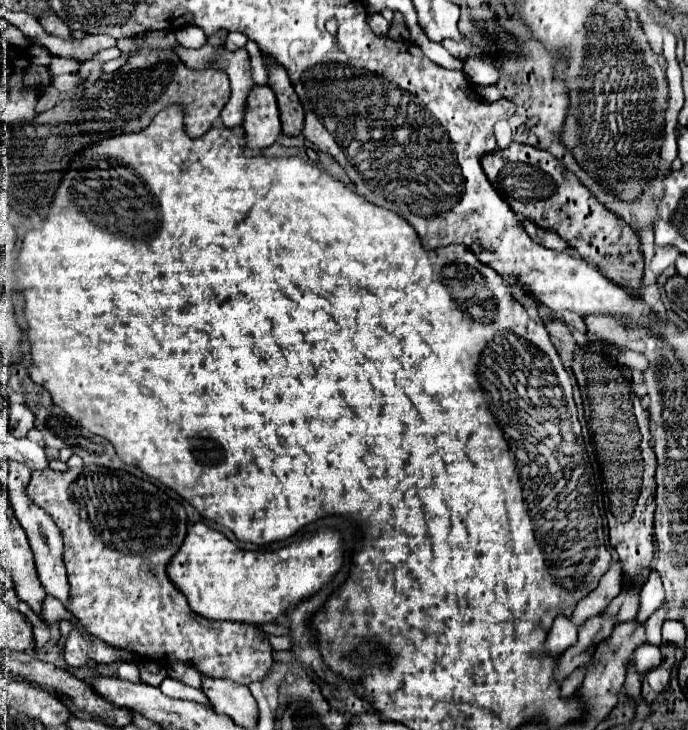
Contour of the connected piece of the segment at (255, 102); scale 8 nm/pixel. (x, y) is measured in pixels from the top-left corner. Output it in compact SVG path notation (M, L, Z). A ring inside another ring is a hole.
M255 85L247 97L247 111L245 111L245 137L247 147L265 149L275 143L281 135L281 121L277 99L271 87Z

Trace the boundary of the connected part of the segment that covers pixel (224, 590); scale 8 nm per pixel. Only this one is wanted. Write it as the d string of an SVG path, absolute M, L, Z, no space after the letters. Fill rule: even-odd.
M195 523L189 529L177 557L171 559L167 573L169 579L177 585L177 589L187 595L191 609L201 617L215 621L241 621L241 623L265 625L273 623L289 607L299 605L307 597L315 595L323 585L327 585L337 575L343 563L345 563L343 537L337 529L321 527L314 534L305 535L295 543L285 545L277 551L247 551L239 549L223 533L213 531L203 523Z

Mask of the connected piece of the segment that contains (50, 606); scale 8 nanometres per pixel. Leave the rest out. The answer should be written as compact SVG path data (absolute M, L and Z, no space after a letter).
M47 595L47 597L43 599L41 615L43 615L43 621L45 621L47 627L59 627L59 623L67 619L67 611L65 611L65 607L61 605L61 601L57 601L57 599L51 597L51 595Z

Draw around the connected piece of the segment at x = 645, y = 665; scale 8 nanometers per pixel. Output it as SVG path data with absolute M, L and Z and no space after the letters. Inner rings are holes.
M643 643L641 647L637 647L635 659L633 659L633 665L635 665L635 671L637 671L637 673L647 673L647 671L651 671L655 665L659 665L659 663L661 663L659 647L647 645L647 643Z

